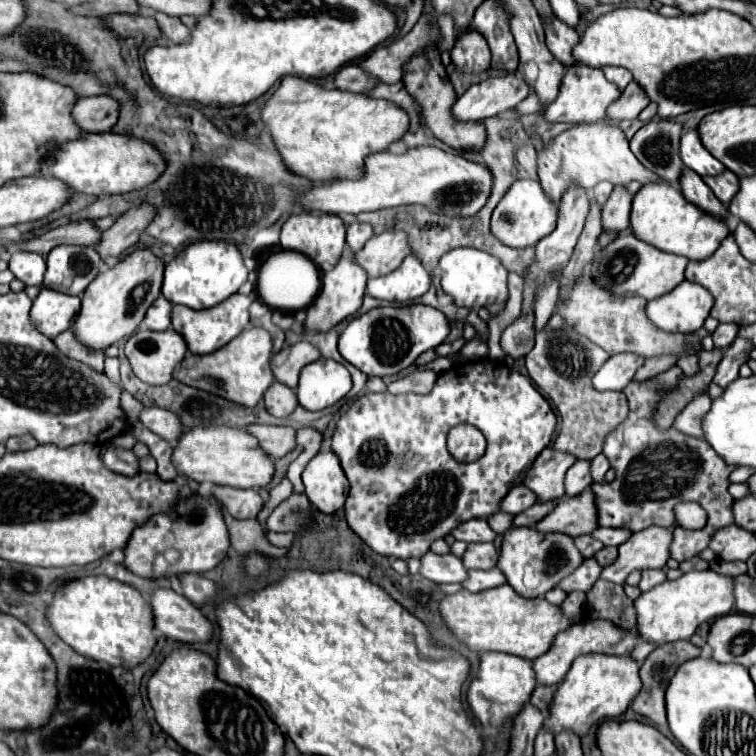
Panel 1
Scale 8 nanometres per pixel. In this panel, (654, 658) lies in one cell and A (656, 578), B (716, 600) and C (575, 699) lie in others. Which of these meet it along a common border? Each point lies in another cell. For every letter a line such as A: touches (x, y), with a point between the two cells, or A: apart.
A: apart
B: touches (673, 641)
C: touches (641, 685)

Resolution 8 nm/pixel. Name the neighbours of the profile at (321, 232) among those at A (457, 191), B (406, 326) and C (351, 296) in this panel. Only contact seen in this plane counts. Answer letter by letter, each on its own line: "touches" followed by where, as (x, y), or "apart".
A: touches (322, 212)
B: apart
C: touches (339, 258)

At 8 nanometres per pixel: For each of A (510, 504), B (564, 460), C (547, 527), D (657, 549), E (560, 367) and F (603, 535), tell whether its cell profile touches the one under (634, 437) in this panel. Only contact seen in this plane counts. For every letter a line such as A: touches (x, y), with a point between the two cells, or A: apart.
A: apart
B: apart
C: touches (595, 506)
D: touches (660, 527)
E: touches (621, 421)
F: touches (616, 527)

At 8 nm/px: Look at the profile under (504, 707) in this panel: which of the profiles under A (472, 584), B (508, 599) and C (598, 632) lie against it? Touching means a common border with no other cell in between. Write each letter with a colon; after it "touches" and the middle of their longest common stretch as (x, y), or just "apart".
A: apart
B: touches (506, 653)
C: touches (534, 673)

